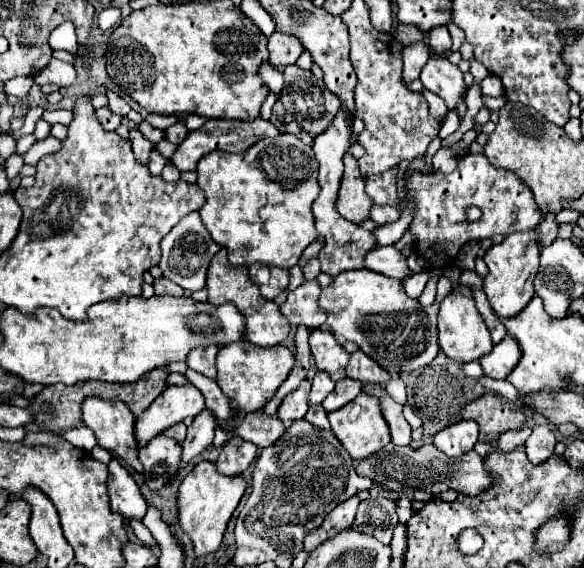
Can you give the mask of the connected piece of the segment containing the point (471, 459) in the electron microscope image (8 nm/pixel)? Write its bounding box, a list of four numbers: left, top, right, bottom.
[357,443,497,497]

